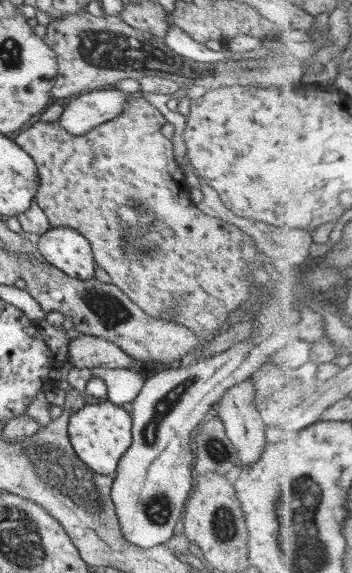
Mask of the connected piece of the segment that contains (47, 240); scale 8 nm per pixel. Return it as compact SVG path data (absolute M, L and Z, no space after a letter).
M69 226L50 227L40 237L36 249L45 263L67 276L87 280L93 276L90 244Z

